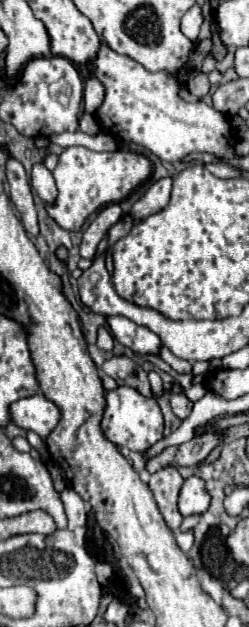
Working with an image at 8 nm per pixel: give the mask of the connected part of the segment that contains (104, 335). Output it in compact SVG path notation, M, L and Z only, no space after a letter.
M104 326L98 330L97 346L104 351L111 351L114 347L114 338Z

